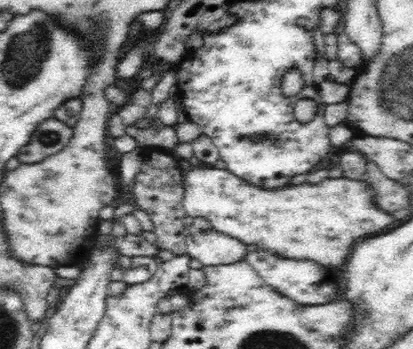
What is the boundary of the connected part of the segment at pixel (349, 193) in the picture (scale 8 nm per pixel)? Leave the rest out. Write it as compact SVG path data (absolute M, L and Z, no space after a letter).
M179 159L183 173L183 207L186 216L208 220L215 231L242 241L246 246L257 245L258 250L274 251L278 256L290 259L312 259L325 269L337 269L346 263L352 246L364 238L374 236L383 229L392 227L396 221L390 214L380 210L374 202L375 191L366 181L356 179L330 178L320 183L288 185L282 189L266 189L254 186L227 169L212 165L190 165L187 159Z

